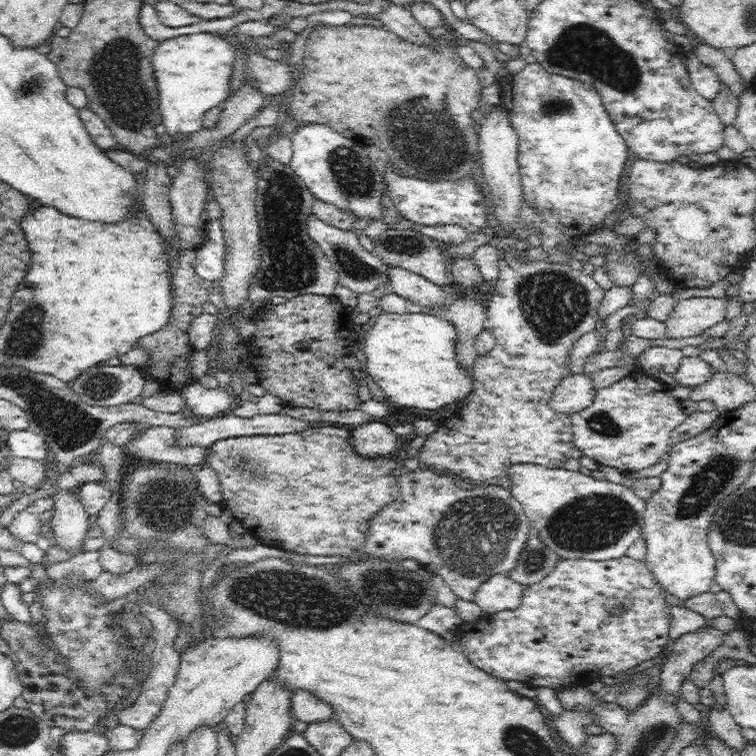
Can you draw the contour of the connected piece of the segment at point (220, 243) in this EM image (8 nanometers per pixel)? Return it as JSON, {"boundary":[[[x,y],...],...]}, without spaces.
{"boundary":[[[220,219],[209,221],[203,230],[205,232],[205,242],[195,250],[193,265],[196,274],[210,284],[222,277],[227,247]]]}

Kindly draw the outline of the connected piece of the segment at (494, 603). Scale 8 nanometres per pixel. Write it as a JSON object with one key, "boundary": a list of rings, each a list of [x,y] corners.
{"boundary":[[[497,573],[476,590],[474,601],[483,614],[493,615],[501,610],[518,608],[523,590],[524,587],[512,581],[507,574]]]}

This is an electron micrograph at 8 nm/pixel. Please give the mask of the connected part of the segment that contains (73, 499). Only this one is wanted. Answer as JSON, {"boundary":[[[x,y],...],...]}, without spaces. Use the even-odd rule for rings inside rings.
{"boundary":[[[62,489],[53,494],[54,508],[50,527],[56,545],[62,549],[78,553],[84,552],[80,546],[87,538],[90,528],[89,515],[82,505],[77,490]]]}

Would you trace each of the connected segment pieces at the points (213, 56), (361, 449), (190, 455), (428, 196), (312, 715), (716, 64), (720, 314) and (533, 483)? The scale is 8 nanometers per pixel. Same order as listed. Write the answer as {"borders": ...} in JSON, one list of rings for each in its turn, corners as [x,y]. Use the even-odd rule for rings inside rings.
{"borders":[[[[208,32],[178,36],[178,38],[159,42],[158,48],[154,50],[154,56],[152,56],[152,65],[154,65],[154,77],[156,77],[156,86],[159,91],[159,111],[166,133],[177,139],[178,134],[188,136],[200,130],[203,127],[204,113],[225,103],[230,94],[230,79],[237,53],[236,41],[224,39],[218,34],[208,34]]],[[[370,421],[358,425],[351,434],[354,451],[365,458],[384,458],[396,447],[397,434],[382,422]]],[[[169,426],[148,427],[138,438],[133,438],[121,447],[122,457],[156,460],[156,463],[200,465],[206,462],[209,448],[196,445],[174,446],[176,428]]],[[[386,168],[384,178],[389,197],[404,219],[424,225],[459,224],[467,229],[469,235],[482,229],[485,224],[482,190],[478,188],[473,176],[466,176],[456,182],[428,182],[418,176],[400,176]]],[[[296,689],[292,692],[292,711],[294,719],[307,724],[330,720],[335,717],[334,709],[312,691]]],[[[695,41],[690,49],[700,59],[702,64],[709,66],[719,77],[723,84],[726,84],[730,91],[738,98],[744,92],[743,82],[737,69],[731,63],[731,55],[728,51],[717,49],[701,41]]],[[[692,297],[676,302],[664,320],[666,338],[688,338],[731,316],[733,303],[728,297]]],[[[518,464],[508,470],[512,496],[522,505],[540,540],[564,559],[610,560],[623,557],[641,537],[646,502],[622,484],[596,480],[564,468]]]]}

